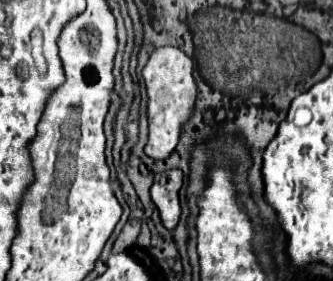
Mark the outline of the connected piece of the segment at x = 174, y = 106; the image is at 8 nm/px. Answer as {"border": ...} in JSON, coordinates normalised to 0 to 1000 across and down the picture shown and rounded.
{"border":[[[480,167],[468,174],[438,238],[426,246],[438,331],[444,331],[444,374],[438,374],[438,409],[444,409],[444,509],[432,523],[432,544],[456,566],[498,566],[517,530],[529,523],[541,495],[541,459],[547,445],[571,423],[583,359],[589,359],[589,295],[583,295],[583,224],[565,196],[553,196],[547,174],[535,167]]]}

